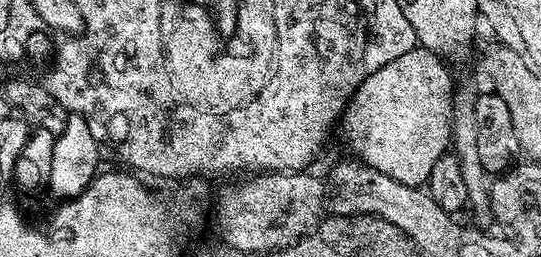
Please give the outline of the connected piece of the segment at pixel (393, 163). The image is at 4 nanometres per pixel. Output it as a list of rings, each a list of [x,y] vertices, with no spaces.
[[[416,47],[396,59],[392,59],[380,71],[368,75],[364,83],[346,104],[346,112],[340,118],[340,133],[346,136],[355,158],[361,159],[368,167],[392,175],[400,183],[425,186],[432,175],[432,167],[451,148],[450,120],[454,114],[454,77],[446,70],[447,62],[431,49]]]

